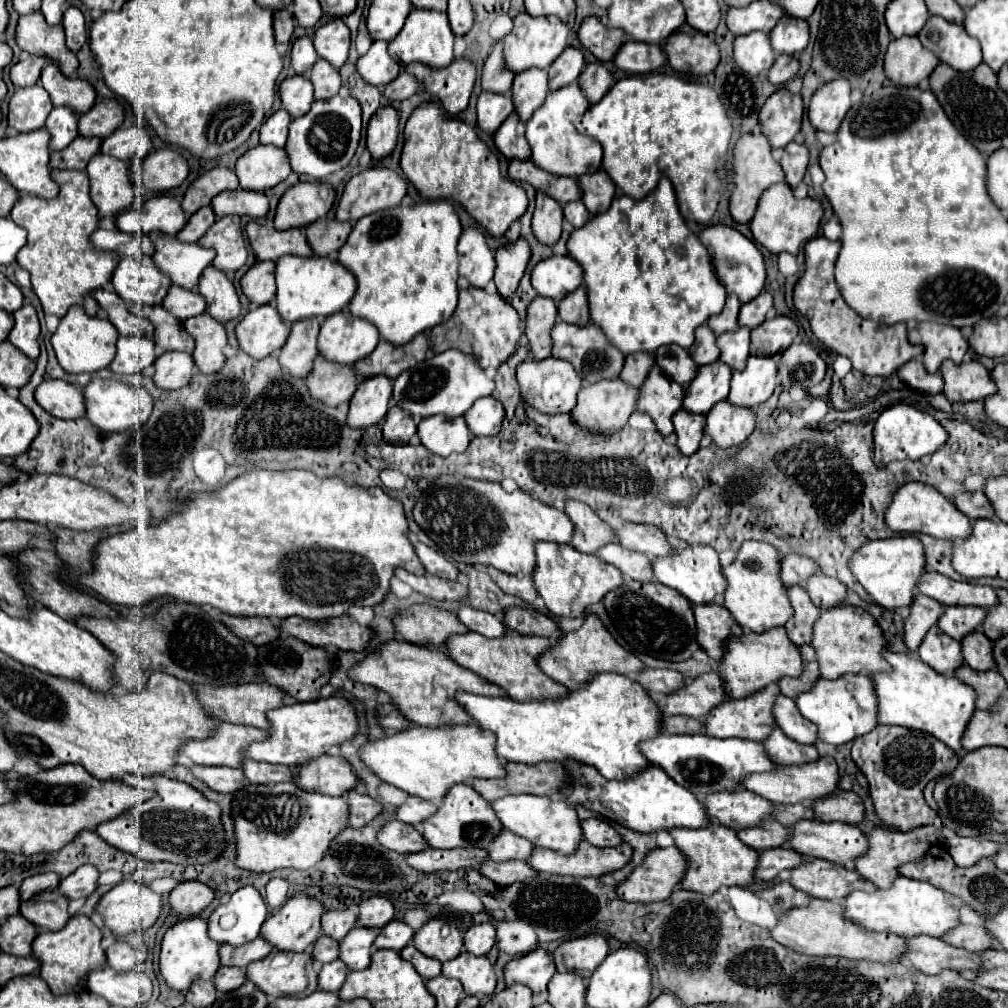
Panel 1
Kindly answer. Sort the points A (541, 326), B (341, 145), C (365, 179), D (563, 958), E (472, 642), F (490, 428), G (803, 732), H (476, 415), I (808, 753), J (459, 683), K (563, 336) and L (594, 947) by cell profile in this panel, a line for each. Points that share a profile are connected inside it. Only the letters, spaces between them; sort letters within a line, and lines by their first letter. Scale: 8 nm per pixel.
A
B
C
D L
E
F H
G
I
J
K

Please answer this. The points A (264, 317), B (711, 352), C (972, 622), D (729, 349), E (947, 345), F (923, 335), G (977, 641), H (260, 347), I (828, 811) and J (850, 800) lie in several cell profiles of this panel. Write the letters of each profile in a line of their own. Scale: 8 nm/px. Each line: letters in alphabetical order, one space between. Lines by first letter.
A H
B
C
D
E F
G
I J

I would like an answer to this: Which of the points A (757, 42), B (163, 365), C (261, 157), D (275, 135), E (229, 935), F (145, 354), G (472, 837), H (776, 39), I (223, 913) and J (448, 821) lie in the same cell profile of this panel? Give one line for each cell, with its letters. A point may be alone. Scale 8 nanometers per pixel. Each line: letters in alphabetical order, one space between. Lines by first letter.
A
B
C
D
E I
F
G J
H

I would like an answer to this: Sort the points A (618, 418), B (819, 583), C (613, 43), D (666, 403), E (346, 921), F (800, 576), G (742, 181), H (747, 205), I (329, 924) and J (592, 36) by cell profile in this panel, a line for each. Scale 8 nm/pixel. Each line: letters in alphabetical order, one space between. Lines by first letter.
A
B
C J
D
E I
F
G H

